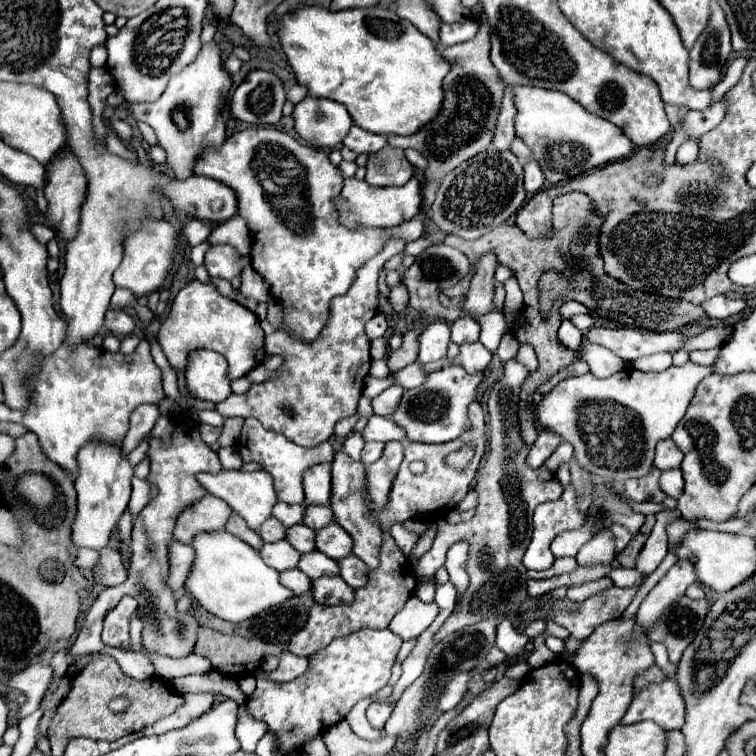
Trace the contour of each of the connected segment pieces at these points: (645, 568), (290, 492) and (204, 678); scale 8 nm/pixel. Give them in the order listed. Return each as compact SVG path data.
M661 512L657 514L657 522L651 530L651 536L649 540L645 542L641 554L637 556L637 562L635 562L635 570L641 572L643 576L649 576L659 564L661 560L667 556L667 532L665 532L665 526L671 522L671 520L677 520L677 516L671 516L669 512Z
M255 418L245 420L237 448L241 452L243 462L259 462L267 468L267 472L273 476L273 486L275 486L277 498L287 504L303 504L305 496L303 496L303 486L301 486L301 474L305 468L309 468L317 462L333 462L333 448L327 442L319 444L319 448L303 448L303 446L297 446L291 440L287 440L283 434L265 430L259 424L259 420L255 420Z
M209 672L209 674L193 674L193 676L185 676L185 678L177 678L173 680L173 684L181 690L209 690L213 694L223 694L225 698L235 700L237 704L245 704L245 694L241 692L241 688L237 686L235 680L219 674L219 672Z

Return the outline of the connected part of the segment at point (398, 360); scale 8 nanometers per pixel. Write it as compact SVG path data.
M427 322L415 324L413 330L409 330L405 334L401 348L387 354L387 366L391 372L397 372L397 370L401 370L401 368L405 368L417 360L417 336L425 326L427 326Z

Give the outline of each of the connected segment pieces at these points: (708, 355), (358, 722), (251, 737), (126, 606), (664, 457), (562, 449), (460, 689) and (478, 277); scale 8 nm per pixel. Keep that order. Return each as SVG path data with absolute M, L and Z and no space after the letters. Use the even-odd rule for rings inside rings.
M703 350L703 352L691 352L691 360L703 366L713 366L717 360L719 350Z
M365 700L357 702L357 706L353 706L353 710L347 714L345 720L351 724L353 732L355 732L359 738L363 738L363 740L379 740L379 738L383 736L383 732L377 730L377 728L371 728L371 724L367 722L367 718L365 718L367 706L369 706L369 704L367 704Z
M239 708L239 720L237 720L237 728L235 728L235 736L241 744L241 748L245 748L247 752L255 752L257 740L267 732L267 724L261 724L259 720L251 718L245 708Z
M123 596L117 608L113 608L103 622L103 644L129 650L129 616L135 612L137 604L133 596Z
M671 438L661 440L655 448L655 468L659 470L671 470L671 468L679 468L683 460L683 452L675 446L675 442Z
M561 442L561 444L557 446L557 450L547 458L547 462L545 462L543 466L551 468L553 472L557 472L557 468L559 468L561 464L569 462L569 460L571 460L571 456L573 456L573 446L571 446L569 442Z
M461 672L461 674L457 674L449 684L447 684L447 688L443 690L443 694L441 694L441 698L439 698L439 704L437 704L437 710L439 712L445 712L445 710L451 710L451 708L455 708L459 702L461 702L461 698L463 698L463 692L467 692L467 680L471 680L471 672Z
M483 254L479 258L477 272L471 280L471 292L465 296L463 312L465 314L483 314L493 310L493 294L495 294L495 280L493 272L497 268L497 260L493 254Z

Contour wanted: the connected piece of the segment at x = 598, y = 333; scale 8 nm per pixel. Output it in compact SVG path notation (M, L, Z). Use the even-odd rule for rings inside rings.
M589 328L585 338L589 342L609 348L625 362L633 362L645 354L677 352L685 344L683 332L639 332L637 328Z

